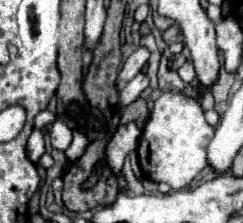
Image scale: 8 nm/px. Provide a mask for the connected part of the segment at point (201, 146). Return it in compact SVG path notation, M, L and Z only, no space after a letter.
M165 91L153 105L139 139L139 159L147 179L167 183L171 189L187 187L207 165L207 145L213 139L213 127L207 125L201 105L193 97L177 91Z

